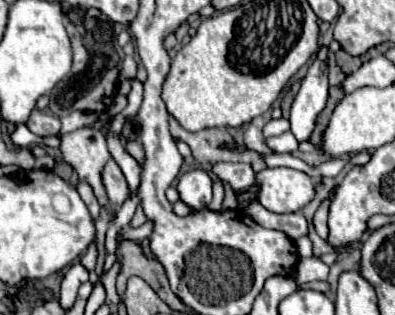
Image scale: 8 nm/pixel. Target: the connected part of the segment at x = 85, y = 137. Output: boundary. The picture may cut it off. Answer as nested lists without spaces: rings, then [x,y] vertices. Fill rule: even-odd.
[[[77,129],[73,133],[61,135],[61,155],[77,173],[79,179],[89,183],[99,205],[109,205],[107,191],[101,181],[103,165],[111,159],[111,153],[105,145],[105,135],[95,129]]]

